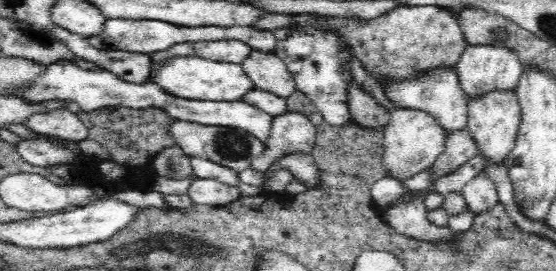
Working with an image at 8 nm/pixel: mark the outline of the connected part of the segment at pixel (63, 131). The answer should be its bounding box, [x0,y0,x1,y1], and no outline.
[23,108,88,143]

